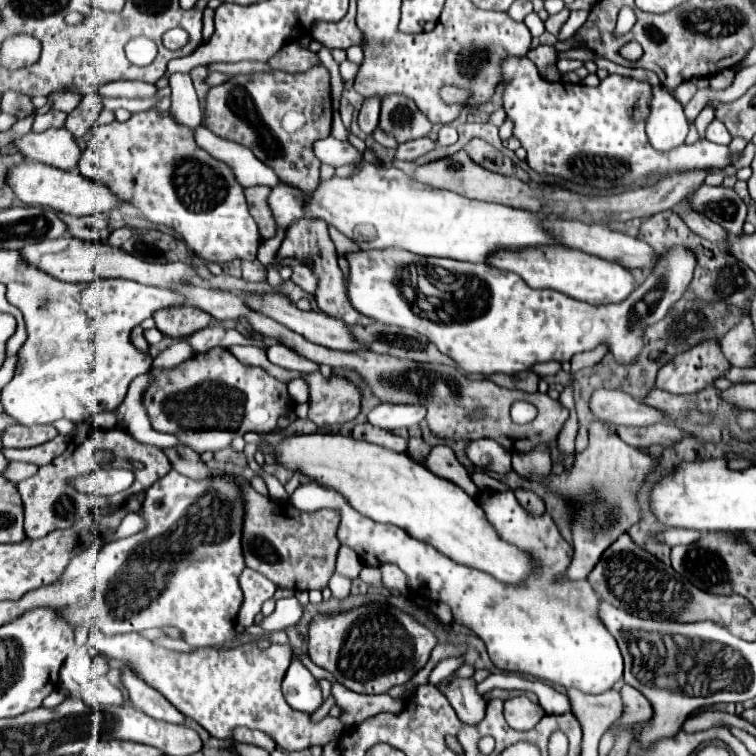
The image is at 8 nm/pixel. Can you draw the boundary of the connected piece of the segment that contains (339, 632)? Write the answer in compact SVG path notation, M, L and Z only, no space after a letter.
M367 601L341 613L319 613L309 623L309 657L355 693L387 693L425 667L437 637L413 615L387 601Z

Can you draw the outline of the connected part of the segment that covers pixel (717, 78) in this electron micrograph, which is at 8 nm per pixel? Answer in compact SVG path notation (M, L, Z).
M725 69L725 71L719 71L717 75L709 77L713 89L725 89L725 87L729 87L733 83L733 79L735 79L735 71L733 69Z

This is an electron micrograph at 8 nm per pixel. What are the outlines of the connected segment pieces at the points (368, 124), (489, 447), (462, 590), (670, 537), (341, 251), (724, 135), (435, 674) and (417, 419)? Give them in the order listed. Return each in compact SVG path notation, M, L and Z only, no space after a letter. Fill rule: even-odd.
M373 95L373 97L367 97L361 105L361 111L359 111L359 127L363 133L371 135L375 129L377 129L377 123L379 123L379 109L381 109L381 97Z
M479 439L471 441L467 447L467 457L473 465L487 465L487 471L509 475L513 471L511 467L511 453L505 451L497 441L493 439Z
M301 483L289 501L301 511L317 511L321 507L339 509L341 525L337 537L341 545L355 549L369 567L381 567L383 563L399 565L409 579L413 597L419 595L431 601L449 603L453 619L485 641L495 667L511 673L529 673L541 681L549 681L565 689L577 687L585 693L605 693L623 677L623 657L617 641L597 619L597 593L587 581L561 579L571 561L569 543L559 535L549 515L527 515L527 511L517 503L513 491L483 489L477 495L477 503L505 541L531 551L541 565L539 571L517 589L507 585L503 587L491 575L447 559L427 543L405 535L399 527L371 521L359 511L353 511L341 493L321 487L321 483Z
M667 529L665 533L659 535L661 541L669 543L671 547L673 545L683 545L683 543L693 543L701 537L699 531L693 531L693 529Z
M329 225L328 230L337 251L339 267L347 278L349 275L349 265L345 259L345 254L355 251L358 245L339 232L334 226Z
M713 121L707 127L707 135L705 137L709 141L713 141L713 143L719 143L719 145L729 145L731 143L731 135L729 135L729 131L725 131L725 125L721 121Z
M445 657L445 659L431 671L431 683L439 683L439 681L451 677L463 663L465 663L463 657Z
M379 403L375 409L369 411L367 421L389 429L389 431L397 431L403 427L413 427L419 425L425 417L425 409L423 407L413 407L413 405L389 405L389 403Z

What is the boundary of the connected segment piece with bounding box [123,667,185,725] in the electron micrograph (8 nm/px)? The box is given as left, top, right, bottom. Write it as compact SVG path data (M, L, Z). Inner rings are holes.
M123 667L123 685L129 691L129 699L133 699L133 707L143 711L145 715L157 719L157 721L167 721L167 723L177 723L183 725L185 717L171 705L167 699L153 691L147 683L143 683L129 667Z

